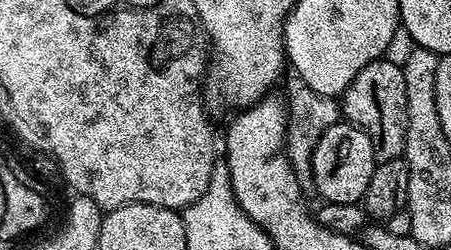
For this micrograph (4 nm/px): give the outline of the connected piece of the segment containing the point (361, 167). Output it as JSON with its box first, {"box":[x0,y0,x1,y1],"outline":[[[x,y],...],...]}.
{"box":[310,123,375,203],"outline":[[[339,123],[328,127],[328,131],[324,131],[324,135],[320,135],[320,139],[316,143],[316,151],[310,160],[312,185],[318,188],[323,202],[359,203],[362,196],[368,191],[368,179],[372,179],[375,164],[372,139],[368,139],[365,131],[357,129],[355,125],[349,123]]]}

